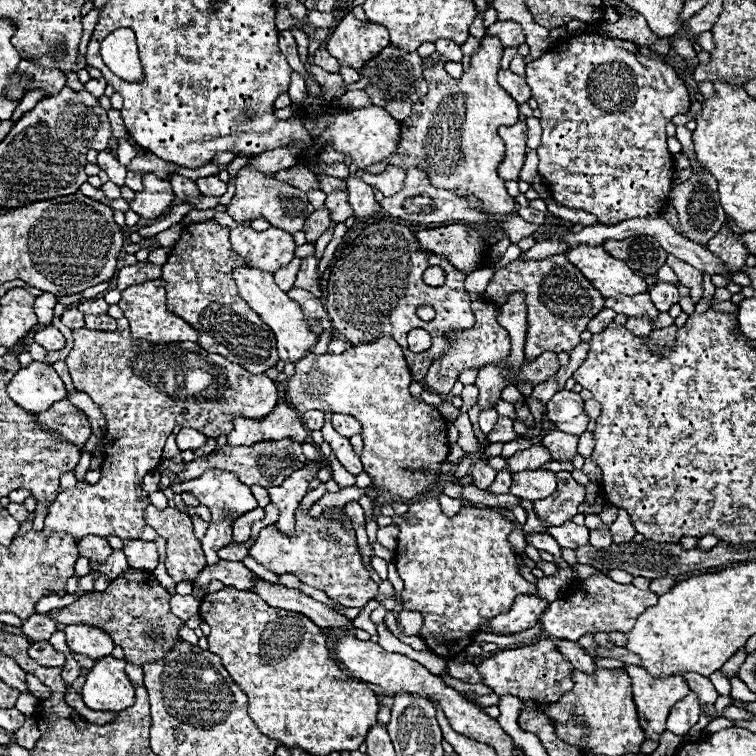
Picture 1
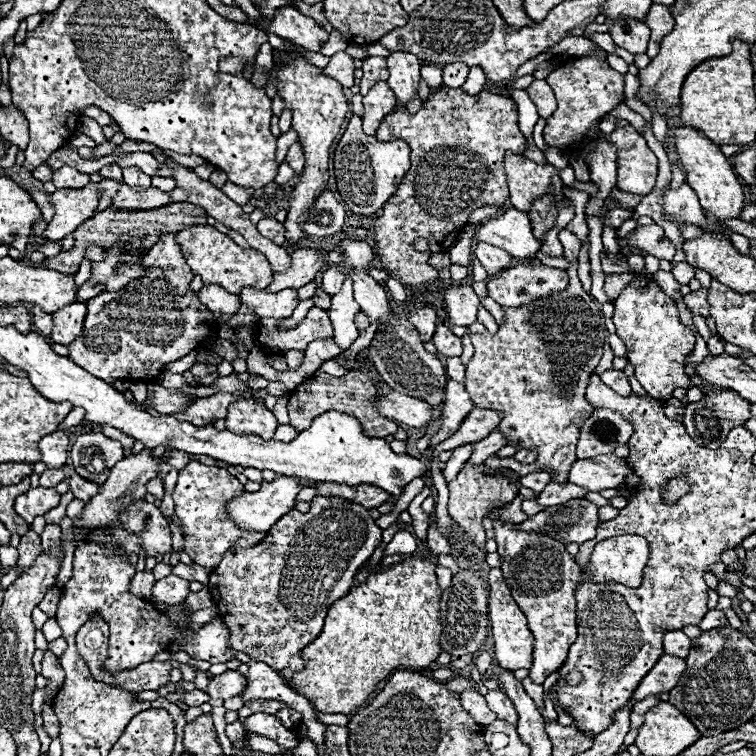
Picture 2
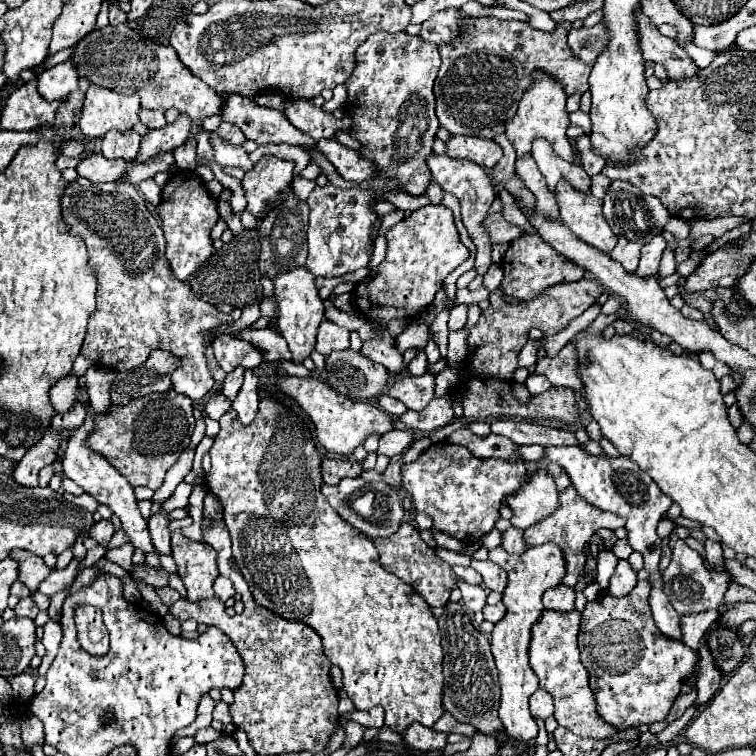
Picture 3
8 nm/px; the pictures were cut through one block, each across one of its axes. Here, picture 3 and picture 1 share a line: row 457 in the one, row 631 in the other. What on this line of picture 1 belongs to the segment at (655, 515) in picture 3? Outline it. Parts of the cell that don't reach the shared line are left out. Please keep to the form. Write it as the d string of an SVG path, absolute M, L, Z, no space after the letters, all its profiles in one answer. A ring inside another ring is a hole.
M598 574L594 578L584 580L580 586L586 586L584 590L564 594L554 602L554 610L546 610L542 616L544 630L554 638L564 638L576 642L584 634L594 632L626 632L630 626L634 626L634 618L646 610L648 606L654 606L658 602L658 596L652 590L638 590L632 584L618 584L610 580L604 574Z

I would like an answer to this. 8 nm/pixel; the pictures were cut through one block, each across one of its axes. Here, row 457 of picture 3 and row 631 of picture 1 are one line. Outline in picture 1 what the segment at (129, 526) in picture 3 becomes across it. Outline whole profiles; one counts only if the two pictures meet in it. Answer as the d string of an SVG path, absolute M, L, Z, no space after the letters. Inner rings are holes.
M70 624L66 626L66 644L70 650L74 650L76 654L84 654L92 660L110 656L114 650L114 642L112 638L102 632L100 628L90 628L86 624Z

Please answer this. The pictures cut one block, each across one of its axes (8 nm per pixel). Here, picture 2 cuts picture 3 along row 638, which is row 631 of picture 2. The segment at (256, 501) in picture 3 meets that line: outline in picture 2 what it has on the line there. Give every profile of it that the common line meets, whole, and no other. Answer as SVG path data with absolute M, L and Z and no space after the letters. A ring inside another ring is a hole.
M402 558L402 562L374 572L364 584L354 584L352 590L336 600L328 614L320 636L302 650L308 666L302 672L294 672L288 680L306 694L312 704L324 714L350 714L354 708L362 706L368 694L374 692L376 684L396 670L424 668L430 666L442 652L440 648L440 584L434 572L436 564L426 558Z

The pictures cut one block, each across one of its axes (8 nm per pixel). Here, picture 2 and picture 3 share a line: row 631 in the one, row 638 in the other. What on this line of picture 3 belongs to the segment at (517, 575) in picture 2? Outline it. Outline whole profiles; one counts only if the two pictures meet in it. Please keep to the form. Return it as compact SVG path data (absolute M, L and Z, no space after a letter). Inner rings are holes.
M544 610L540 620L532 628L532 638L528 648L530 666L540 680L540 688L550 692L550 696L554 698L554 706L556 706L554 718L560 726L568 728L570 732L582 738L598 738L598 740L610 738L618 732L618 728L598 718L594 692L588 684L588 670L580 662L580 652L576 644L578 624L580 624L578 610L570 610L566 614L558 614L558 610Z

